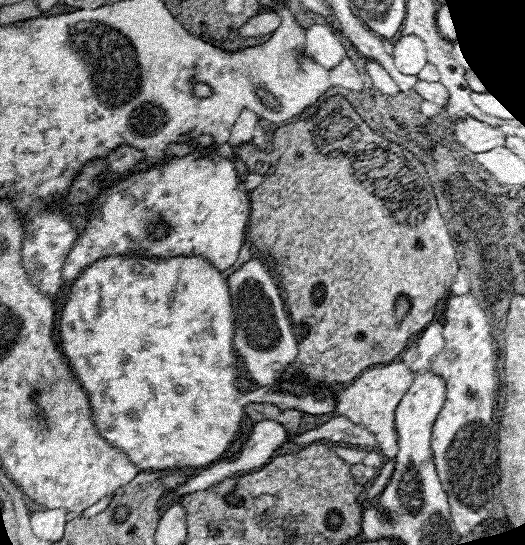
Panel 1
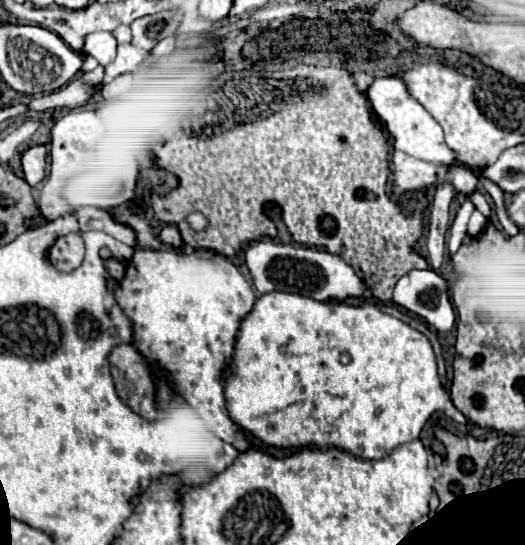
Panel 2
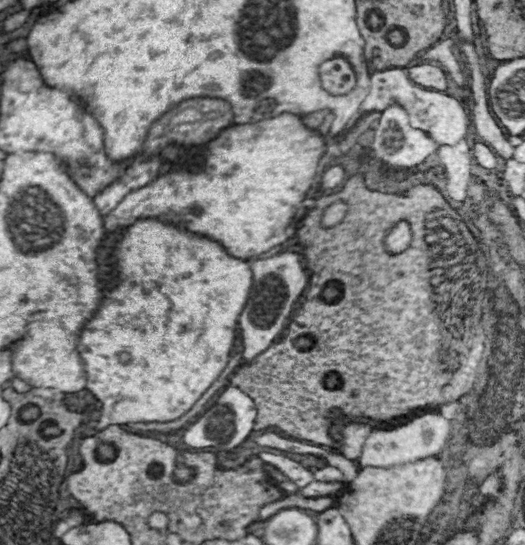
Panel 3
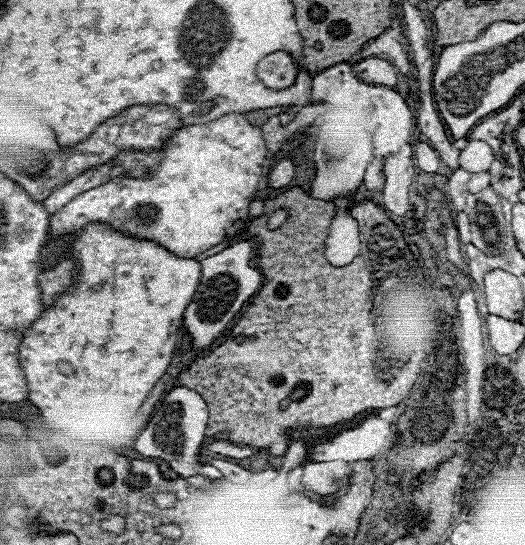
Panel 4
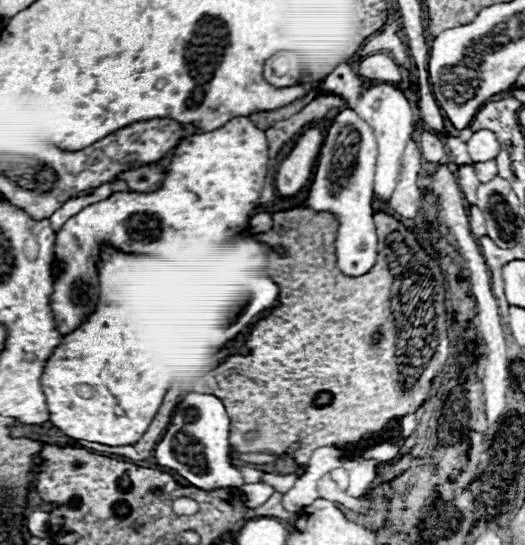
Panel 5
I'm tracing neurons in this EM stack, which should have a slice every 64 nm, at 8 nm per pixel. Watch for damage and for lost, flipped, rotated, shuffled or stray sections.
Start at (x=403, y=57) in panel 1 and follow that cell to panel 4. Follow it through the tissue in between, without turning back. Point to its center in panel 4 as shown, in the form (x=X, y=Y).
(x=477, y=157)

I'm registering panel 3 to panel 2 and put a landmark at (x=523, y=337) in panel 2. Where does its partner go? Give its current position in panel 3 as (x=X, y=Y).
(x=154, y=506)

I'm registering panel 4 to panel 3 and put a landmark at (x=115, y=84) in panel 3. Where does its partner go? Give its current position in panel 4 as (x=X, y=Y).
(x=57, y=86)

